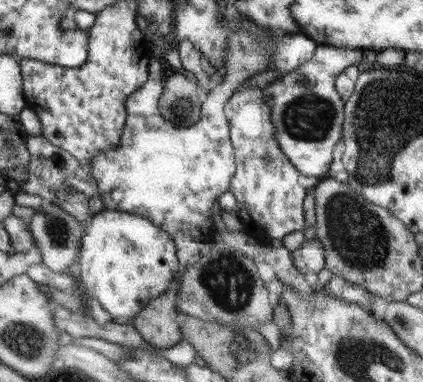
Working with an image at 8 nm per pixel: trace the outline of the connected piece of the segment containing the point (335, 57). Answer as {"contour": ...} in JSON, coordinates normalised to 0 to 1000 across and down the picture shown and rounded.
{"contour":[[[757,115],[745,141],[697,186],[674,191],[643,220],[626,225],[641,275],[643,314],[652,332],[652,366],[681,406],[681,416],[726,466],[757,469],[778,450],[787,382],[801,372],[816,267],[792,241],[792,199],[825,173],[849,173],[861,157],[861,128],[797,126]]]}

